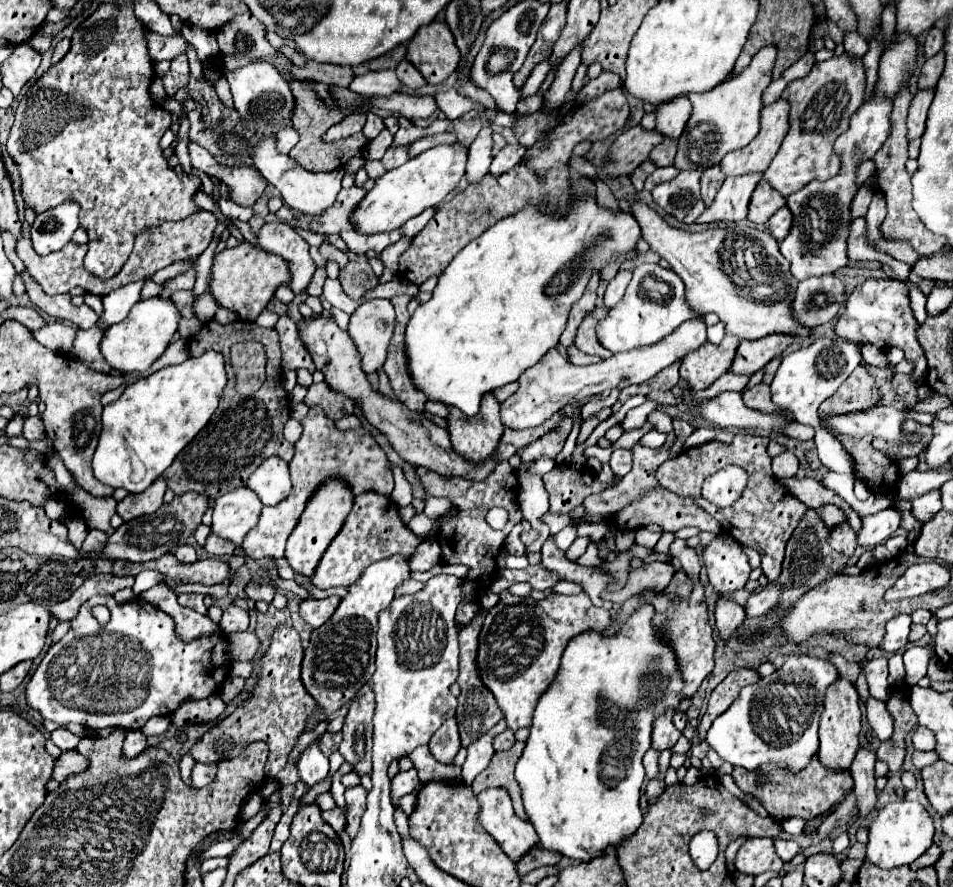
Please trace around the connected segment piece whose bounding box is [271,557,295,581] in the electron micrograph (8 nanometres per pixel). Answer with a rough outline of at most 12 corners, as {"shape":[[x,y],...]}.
{"shape":[[271,559],[283,581],[293,579],[287,559]]}

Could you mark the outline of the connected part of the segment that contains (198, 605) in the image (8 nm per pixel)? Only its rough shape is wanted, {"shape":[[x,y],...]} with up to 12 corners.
{"shape":[[199,593],[179,595],[183,607],[207,615],[205,597]]}

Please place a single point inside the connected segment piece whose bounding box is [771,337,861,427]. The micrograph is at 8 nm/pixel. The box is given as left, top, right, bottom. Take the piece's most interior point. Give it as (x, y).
(806, 378)

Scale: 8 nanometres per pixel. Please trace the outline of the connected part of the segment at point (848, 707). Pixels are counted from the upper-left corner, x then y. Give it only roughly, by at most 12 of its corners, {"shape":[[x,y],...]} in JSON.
{"shape":[[829,687],[819,725],[821,765],[849,771],[859,749],[857,689]]}

